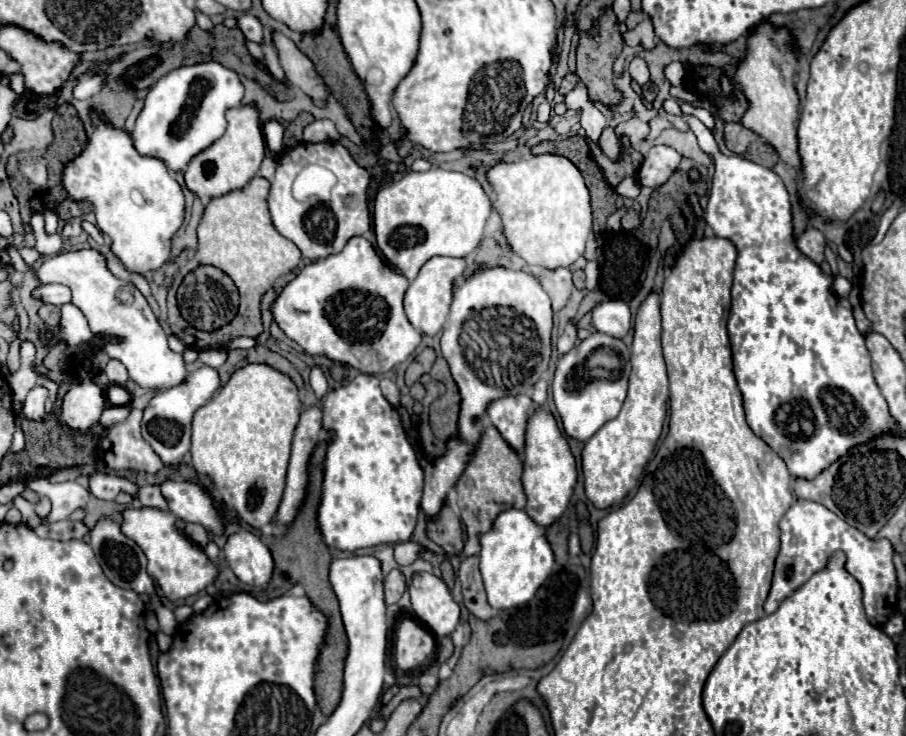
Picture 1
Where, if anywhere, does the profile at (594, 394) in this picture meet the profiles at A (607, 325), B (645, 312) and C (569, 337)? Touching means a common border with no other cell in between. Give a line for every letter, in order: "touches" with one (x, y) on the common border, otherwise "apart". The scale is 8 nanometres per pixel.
A: touches (608, 334)
B: touches (622, 402)
C: touches (566, 352)

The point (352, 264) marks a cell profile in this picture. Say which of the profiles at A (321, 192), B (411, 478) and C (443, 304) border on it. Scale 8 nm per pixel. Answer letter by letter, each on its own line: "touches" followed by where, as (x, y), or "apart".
A: touches (339, 251)
B: touches (362, 373)
C: touches (406, 314)

